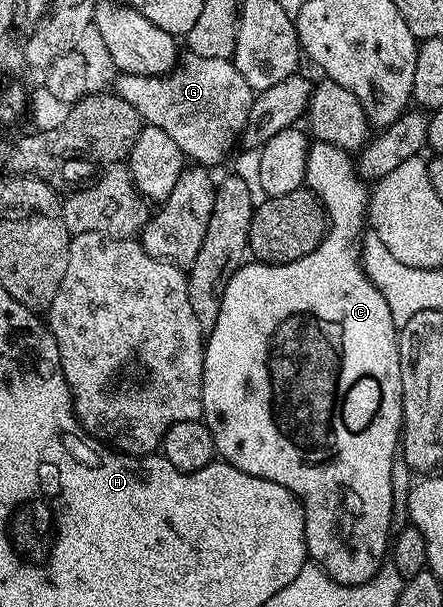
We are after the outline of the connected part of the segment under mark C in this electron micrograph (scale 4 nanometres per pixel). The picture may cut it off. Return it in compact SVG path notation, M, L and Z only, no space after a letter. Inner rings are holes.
M313 140L308 147L308 158L306 159L306 171L304 172L304 180L307 188L311 189L317 197L320 198L321 205L324 206L326 214L327 229L322 239L322 243L314 251L310 251L310 255L306 255L297 261L291 261L285 265L265 265L263 263L245 263L240 266L240 269L228 281L226 291L222 295L222 307L218 311L218 323L214 323L214 331L207 334L206 344L204 346L204 374L202 375L202 407L204 408L203 423L208 426L210 435L213 436L215 452L219 454L228 464L238 467L238 471L246 471L246 475L254 475L262 479L270 479L270 483L278 483L282 487L286 487L292 492L297 501L304 507L304 542L308 545L308 557L321 569L325 569L339 585L365 585L366 582L372 580L372 576L380 569L380 566L385 564L386 558L390 553L390 538L393 536L392 528L392 508L394 507L394 491L392 483L394 474L392 468L395 467L396 461L398 465L398 446L400 443L400 430L404 423L402 415L402 371L400 370L400 343L398 340L398 326L394 323L394 319L390 315L390 307L386 307L386 299L382 299L382 291L378 291L378 287L374 287L371 279L364 274L364 267L360 263L360 242L366 232L366 218L368 215L368 199L370 196L369 190L366 188L365 182L360 180L359 173L356 172L356 166L349 150L339 149L325 141Z

